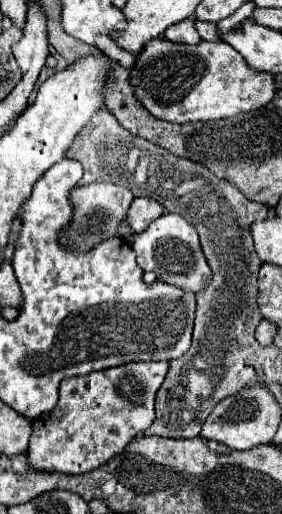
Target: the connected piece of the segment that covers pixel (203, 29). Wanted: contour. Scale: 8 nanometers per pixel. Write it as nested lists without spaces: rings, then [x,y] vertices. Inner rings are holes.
[[[197,18],[195,20],[195,30],[201,36],[201,40],[217,40],[217,26],[213,22],[201,22]]]

